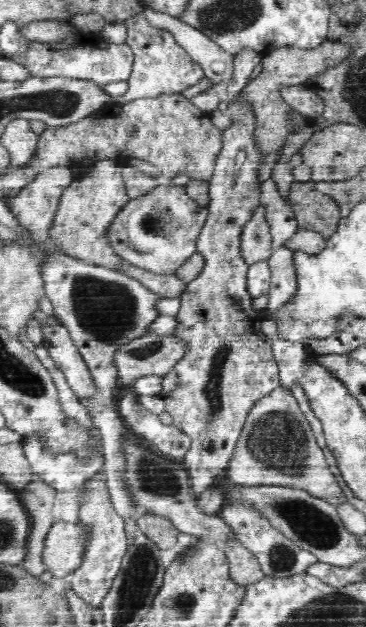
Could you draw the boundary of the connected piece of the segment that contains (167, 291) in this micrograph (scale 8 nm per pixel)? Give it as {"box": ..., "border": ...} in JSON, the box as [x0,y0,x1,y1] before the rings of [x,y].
{"box":[118,259,186,299],"border":[[[120,259],[118,271],[124,272],[132,279],[137,279],[140,283],[145,284],[150,291],[156,295],[161,295],[162,298],[172,299],[181,296],[186,289],[186,283],[178,279],[176,274],[158,275],[145,268],[128,264],[122,259]]]}

